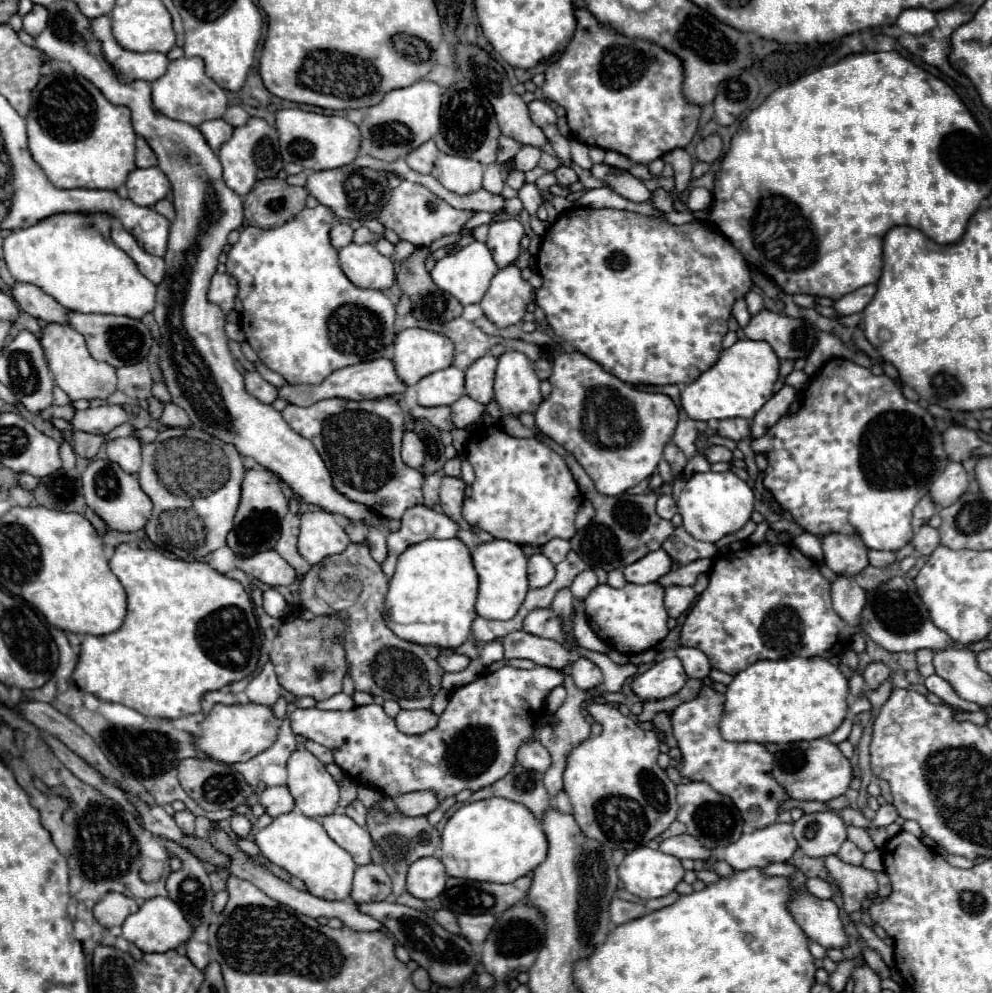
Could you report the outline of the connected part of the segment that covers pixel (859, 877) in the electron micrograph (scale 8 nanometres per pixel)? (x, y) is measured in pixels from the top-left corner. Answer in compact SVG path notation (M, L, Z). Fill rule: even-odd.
M837 855L825 857L825 867L843 895L843 909L847 913L859 911L865 895L869 891L877 889L877 879L875 879L873 871L855 867L855 865L847 865L841 859L837 859Z

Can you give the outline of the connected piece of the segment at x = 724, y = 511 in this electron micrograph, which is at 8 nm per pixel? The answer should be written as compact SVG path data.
M731 471L695 473L683 487L677 507L683 517L683 527L691 537L695 537L697 541L715 543L725 535L737 533L751 519L753 491L743 479L739 479Z

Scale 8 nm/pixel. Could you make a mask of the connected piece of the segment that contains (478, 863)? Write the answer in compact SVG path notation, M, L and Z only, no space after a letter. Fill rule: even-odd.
M493 797L459 807L447 821L441 835L441 861L449 877L465 877L471 881L511 883L531 873L547 857L547 837L541 821L517 801Z

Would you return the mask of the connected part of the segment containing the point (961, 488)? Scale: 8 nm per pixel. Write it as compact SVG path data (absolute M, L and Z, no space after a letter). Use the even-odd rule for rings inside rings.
M949 463L945 471L931 483L931 499L939 509L953 505L969 487L969 475L961 463Z

